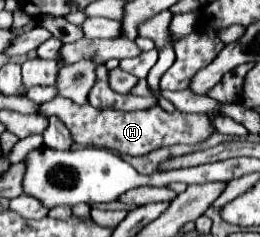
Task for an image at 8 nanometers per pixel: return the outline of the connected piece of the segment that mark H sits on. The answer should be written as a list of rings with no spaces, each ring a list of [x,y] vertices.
[[[56,97],[38,105],[38,113],[44,117],[58,115],[72,133],[72,141],[78,145],[94,145],[114,149],[128,155],[144,155],[152,149],[174,145],[174,143],[198,143],[204,141],[214,129],[208,123],[208,113],[166,113],[160,105],[154,105],[144,111],[112,111],[112,109],[94,109],[90,105],[76,105],[64,97]]]

